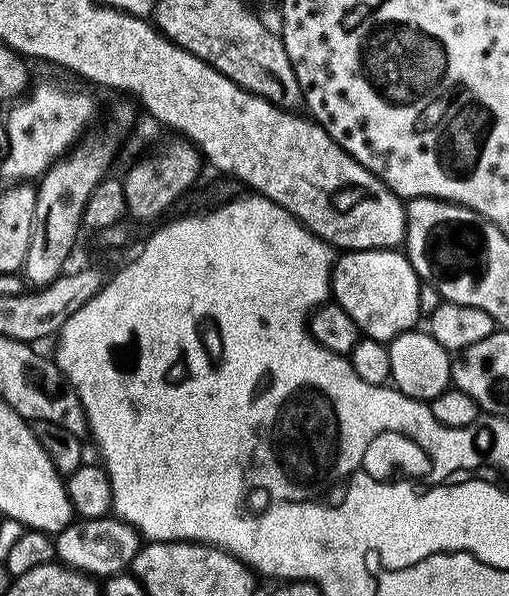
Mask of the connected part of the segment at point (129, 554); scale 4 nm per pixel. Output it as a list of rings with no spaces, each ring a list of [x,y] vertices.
[[[117,515],[97,519],[72,520],[54,538],[55,556],[70,569],[77,569],[88,577],[106,579],[120,576],[130,566],[141,548],[141,534]]]

